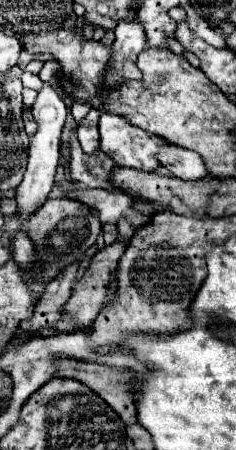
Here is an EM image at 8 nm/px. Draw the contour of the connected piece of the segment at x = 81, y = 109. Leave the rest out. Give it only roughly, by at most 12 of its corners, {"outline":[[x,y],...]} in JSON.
{"outline":[[73,103],[71,115],[77,125],[85,119],[93,105]]}

